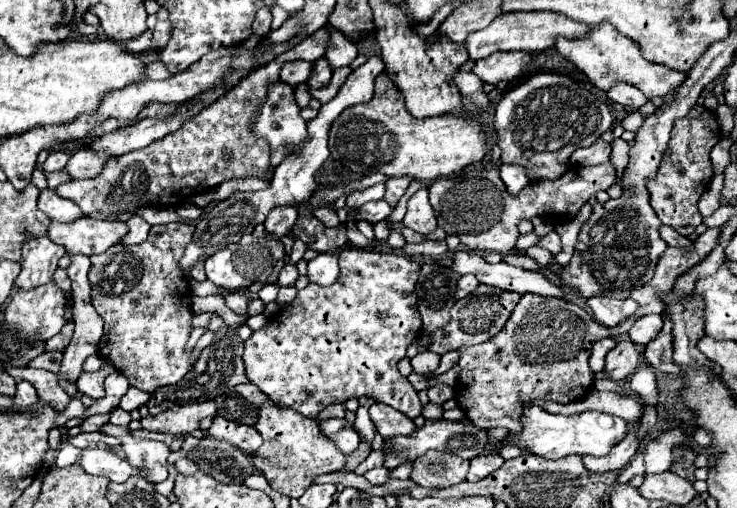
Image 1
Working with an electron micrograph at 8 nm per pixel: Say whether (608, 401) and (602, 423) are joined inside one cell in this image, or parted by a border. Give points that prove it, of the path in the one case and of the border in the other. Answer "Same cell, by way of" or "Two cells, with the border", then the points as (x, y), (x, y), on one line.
Two cells, with the border (549, 413), (553, 415), (576, 415), (584, 411), (602, 411), (603, 413), (609, 413), (609, 415), (622, 417), (632, 425)

